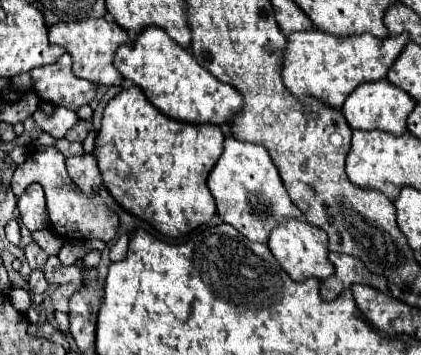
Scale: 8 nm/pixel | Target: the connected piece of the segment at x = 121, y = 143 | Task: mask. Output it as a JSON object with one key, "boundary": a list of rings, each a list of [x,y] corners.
{"boundary":[[[131,85],[107,103],[93,155],[105,187],[123,209],[149,221],[159,233],[179,237],[215,215],[207,175],[223,153],[223,141],[221,127],[175,121],[153,107],[137,85]]]}

